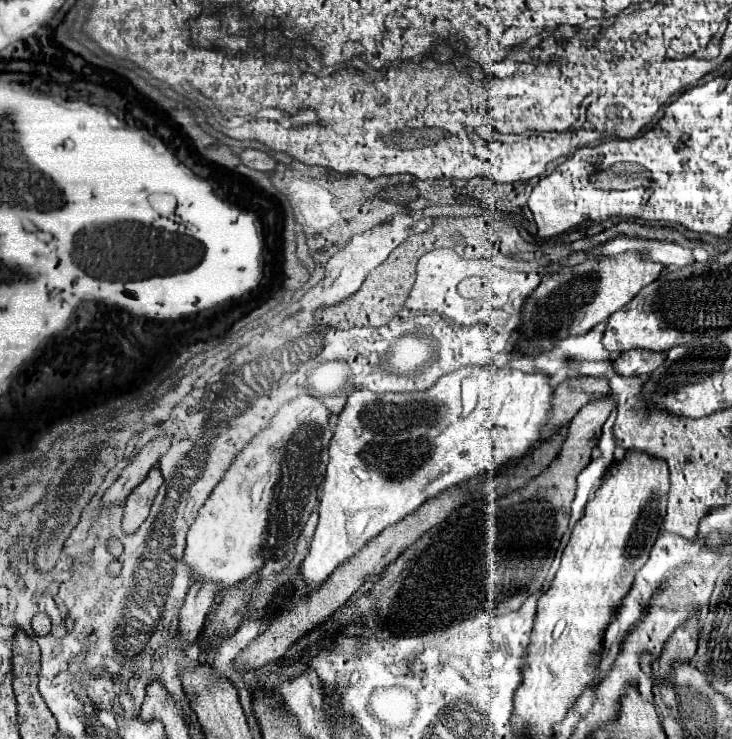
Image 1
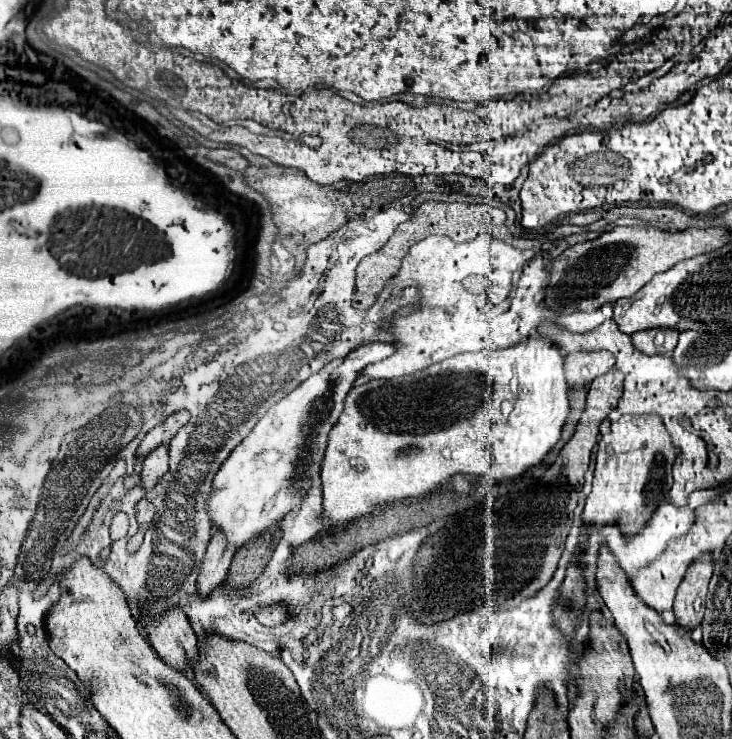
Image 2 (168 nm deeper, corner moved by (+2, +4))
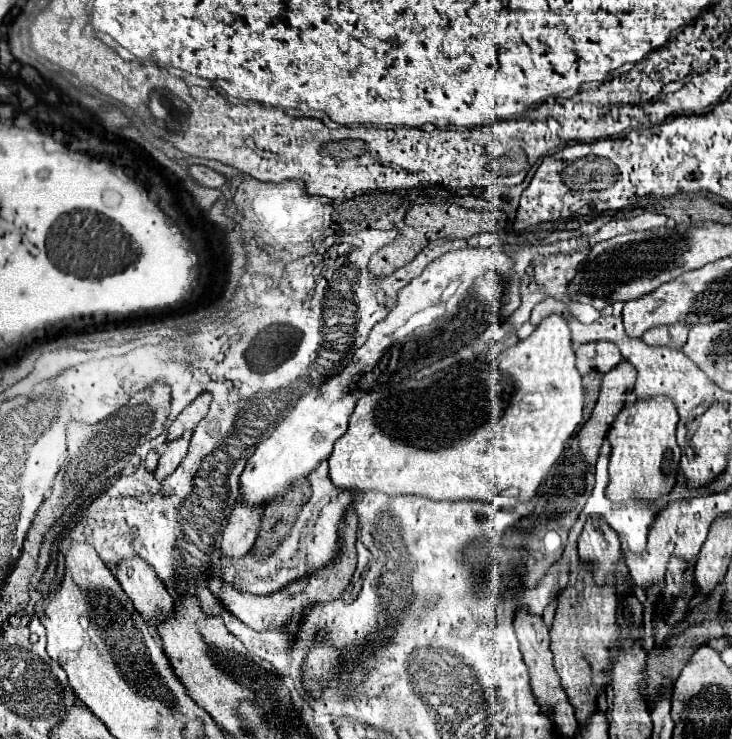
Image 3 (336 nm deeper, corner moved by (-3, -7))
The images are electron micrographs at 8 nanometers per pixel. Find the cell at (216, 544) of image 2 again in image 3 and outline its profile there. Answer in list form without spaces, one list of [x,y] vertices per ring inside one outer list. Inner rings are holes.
[[[238,501],[222,533],[222,553],[230,555],[232,559],[246,555],[250,547],[254,547],[262,523],[260,519],[262,519],[262,507],[246,507],[246,503]]]

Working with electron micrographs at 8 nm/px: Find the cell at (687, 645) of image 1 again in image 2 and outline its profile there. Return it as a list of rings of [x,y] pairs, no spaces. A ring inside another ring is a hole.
[[[703,556],[695,560],[695,564],[687,570],[673,604],[675,624],[683,630],[693,630],[701,624],[705,612],[705,596],[707,584],[711,580],[711,556]]]

